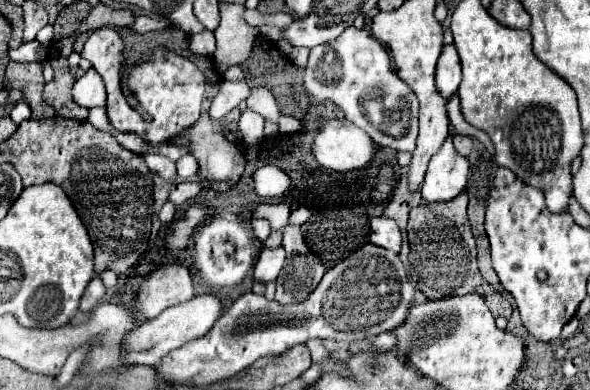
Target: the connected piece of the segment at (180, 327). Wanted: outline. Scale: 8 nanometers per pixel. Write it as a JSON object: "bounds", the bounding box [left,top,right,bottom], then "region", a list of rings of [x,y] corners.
{"bounds":[122,295,222,367],"region":[[[194,295],[192,299],[188,299],[180,305],[172,305],[168,309],[164,309],[158,317],[144,321],[144,325],[140,325],[140,327],[132,329],[132,333],[124,335],[124,341],[122,341],[124,363],[156,367],[166,353],[182,347],[184,343],[188,343],[192,339],[206,335],[212,329],[212,325],[218,321],[220,315],[222,315],[222,305],[212,295]]]}

